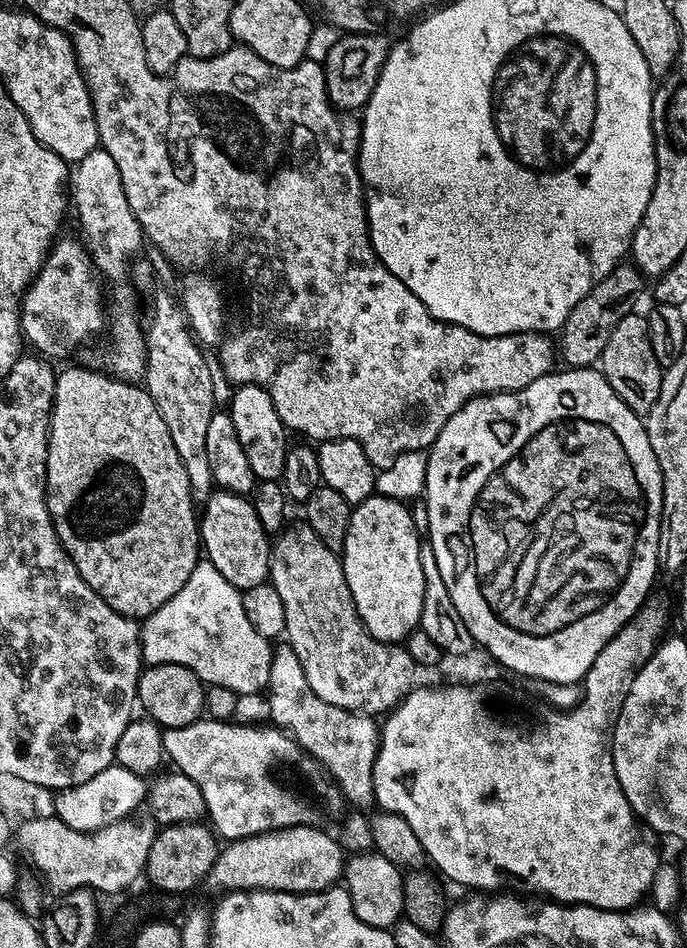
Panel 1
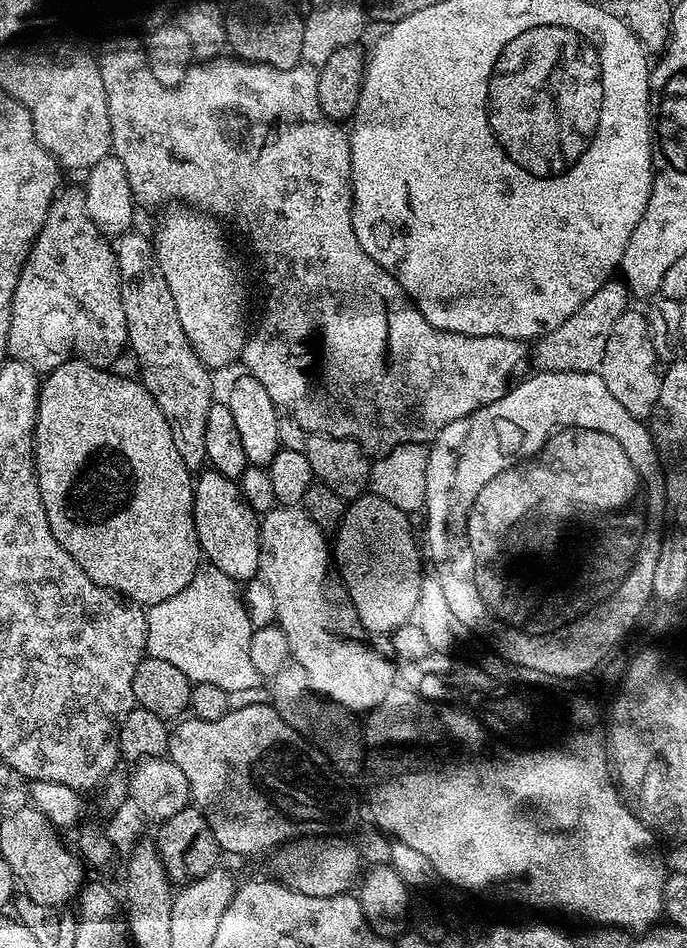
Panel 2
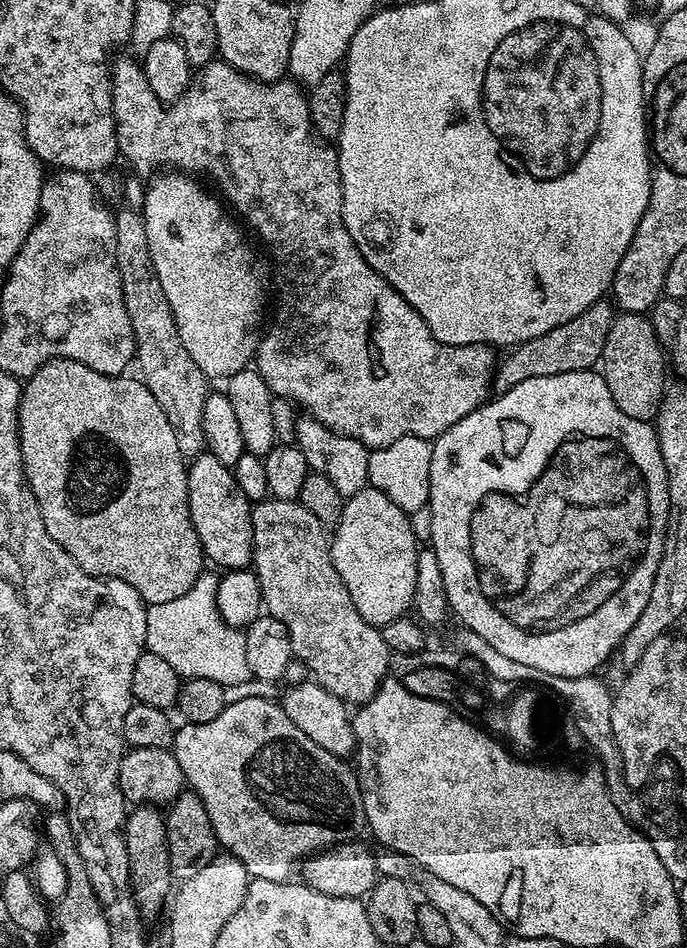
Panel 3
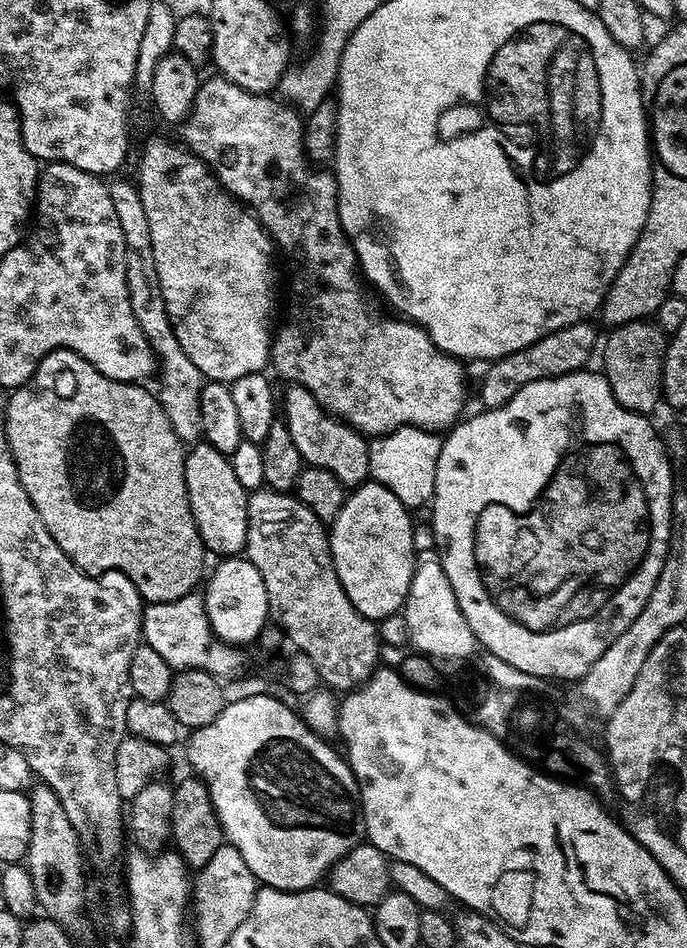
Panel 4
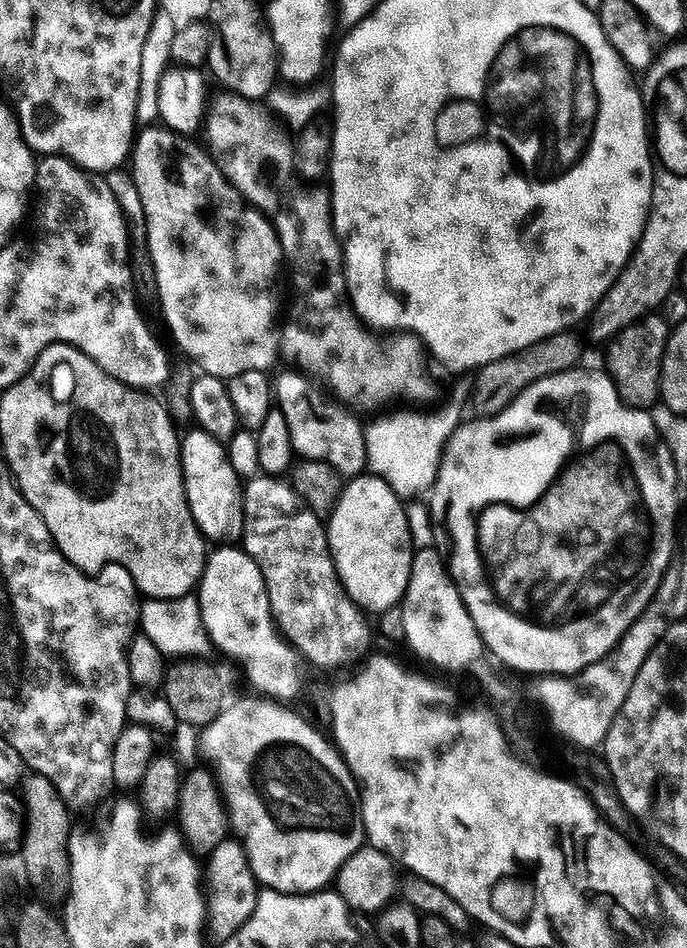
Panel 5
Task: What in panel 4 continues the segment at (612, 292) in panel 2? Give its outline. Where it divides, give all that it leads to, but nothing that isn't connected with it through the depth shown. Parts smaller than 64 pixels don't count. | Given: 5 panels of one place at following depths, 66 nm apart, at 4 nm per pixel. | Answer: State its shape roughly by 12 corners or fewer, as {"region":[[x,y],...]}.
{"region":[[592,322],[571,324],[487,365],[485,409],[522,386],[579,372],[598,348]]}

